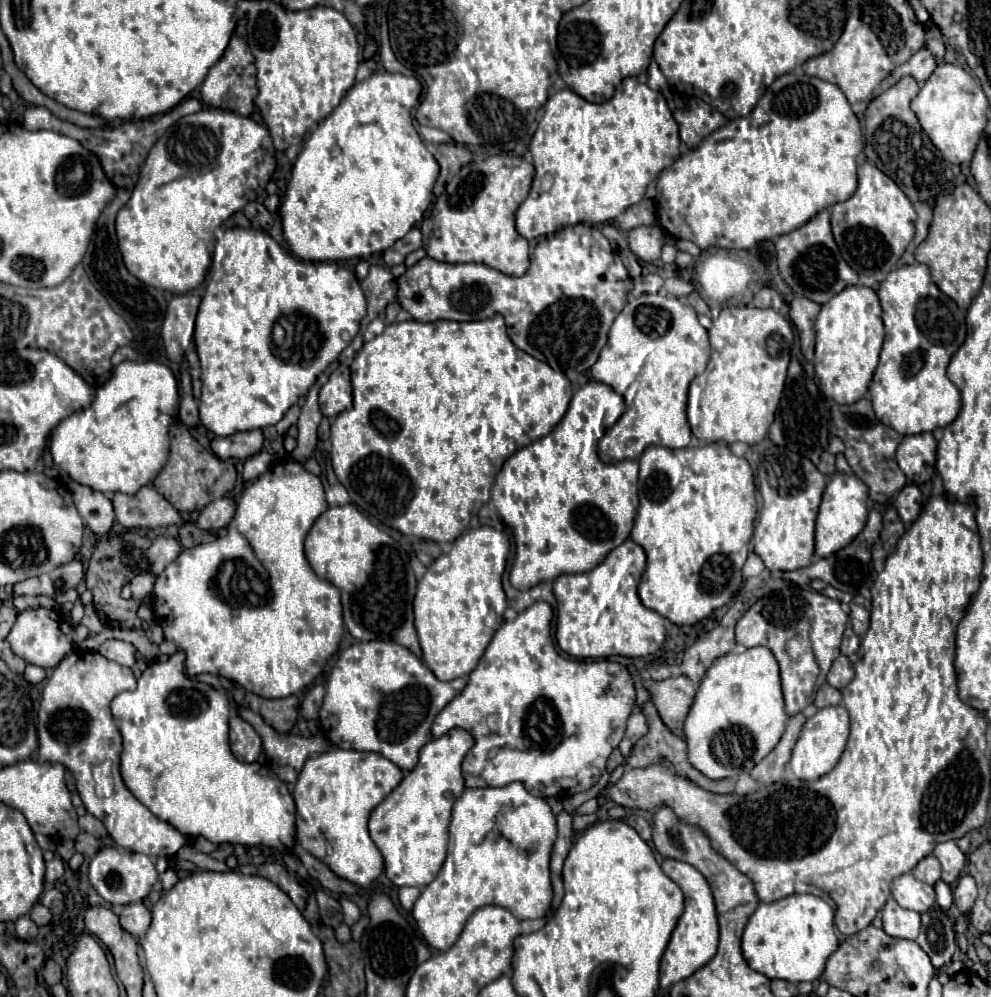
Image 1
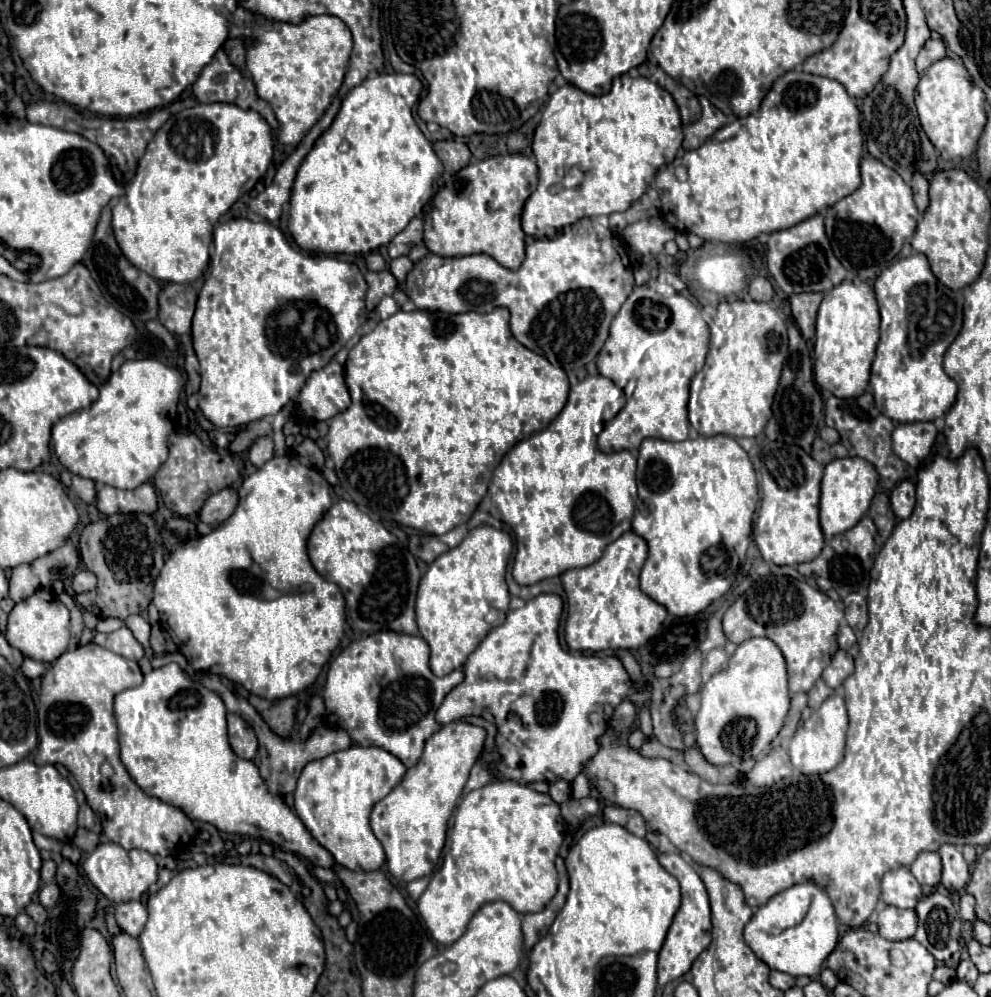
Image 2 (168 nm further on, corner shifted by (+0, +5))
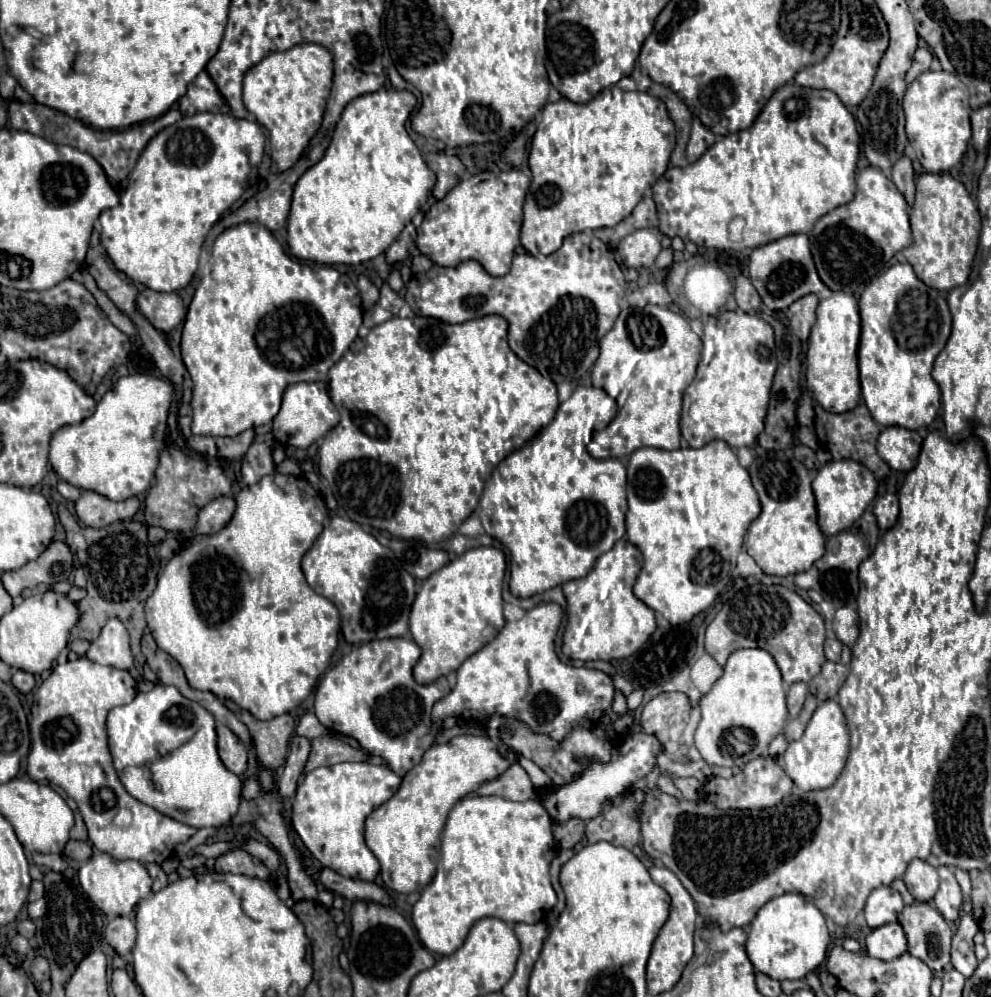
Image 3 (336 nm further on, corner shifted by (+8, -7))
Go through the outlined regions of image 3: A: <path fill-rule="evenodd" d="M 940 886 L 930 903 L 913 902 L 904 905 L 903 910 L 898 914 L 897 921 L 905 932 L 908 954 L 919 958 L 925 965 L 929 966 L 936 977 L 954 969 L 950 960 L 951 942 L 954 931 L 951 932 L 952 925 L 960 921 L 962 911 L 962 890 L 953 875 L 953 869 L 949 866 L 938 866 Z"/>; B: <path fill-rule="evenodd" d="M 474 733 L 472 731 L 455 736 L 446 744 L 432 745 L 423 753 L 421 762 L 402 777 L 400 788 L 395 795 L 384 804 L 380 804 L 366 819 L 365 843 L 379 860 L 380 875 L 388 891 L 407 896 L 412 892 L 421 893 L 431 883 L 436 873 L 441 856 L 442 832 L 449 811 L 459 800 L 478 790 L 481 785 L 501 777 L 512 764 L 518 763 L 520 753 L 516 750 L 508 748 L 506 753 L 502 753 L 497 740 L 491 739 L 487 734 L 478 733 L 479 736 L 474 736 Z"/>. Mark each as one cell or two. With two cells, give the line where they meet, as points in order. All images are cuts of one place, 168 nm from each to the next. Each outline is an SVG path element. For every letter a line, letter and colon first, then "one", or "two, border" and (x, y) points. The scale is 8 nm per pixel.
A: two, border (931, 902), (940, 914), (951, 925)
B: one

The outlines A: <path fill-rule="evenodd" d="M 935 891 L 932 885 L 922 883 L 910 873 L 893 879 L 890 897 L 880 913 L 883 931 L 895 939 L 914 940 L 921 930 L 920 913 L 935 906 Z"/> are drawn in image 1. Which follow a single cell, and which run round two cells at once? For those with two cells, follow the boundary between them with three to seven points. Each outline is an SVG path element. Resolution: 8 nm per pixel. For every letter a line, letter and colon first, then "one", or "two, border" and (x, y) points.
A: two, border (890, 896), (904, 908), (909, 908), (919, 913)

